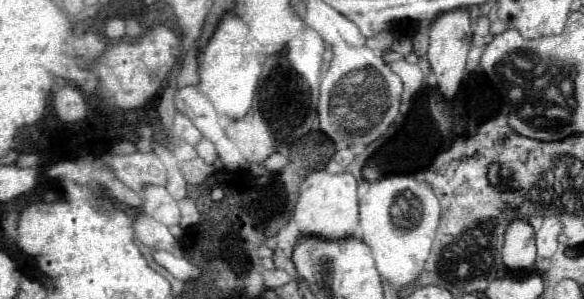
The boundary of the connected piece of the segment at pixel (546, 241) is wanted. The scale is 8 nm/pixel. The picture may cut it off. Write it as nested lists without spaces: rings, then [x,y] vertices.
[[[546,217],[542,227],[536,231],[536,247],[538,257],[552,257],[558,249],[558,235],[560,235],[560,221],[556,217]]]

